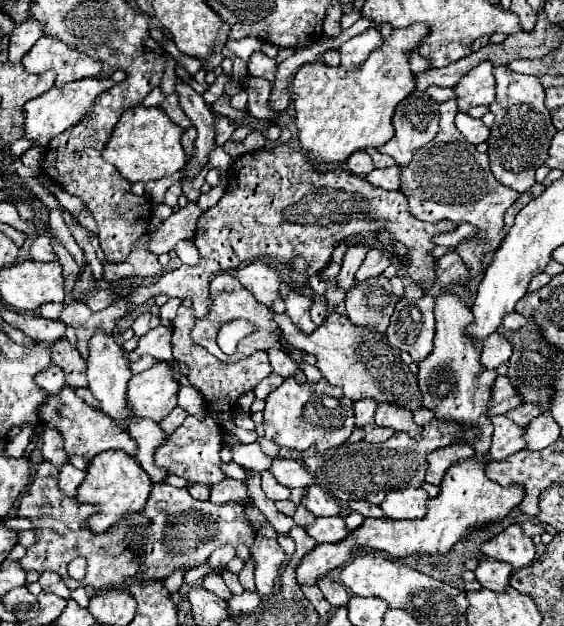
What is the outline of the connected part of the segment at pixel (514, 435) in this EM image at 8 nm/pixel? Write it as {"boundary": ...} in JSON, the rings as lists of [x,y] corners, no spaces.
{"boundary":[[[492,416],[492,426],[494,426],[494,436],[492,436],[492,460],[500,462],[506,460],[508,456],[520,452],[526,444],[522,438],[522,428],[512,424],[506,416]]]}

